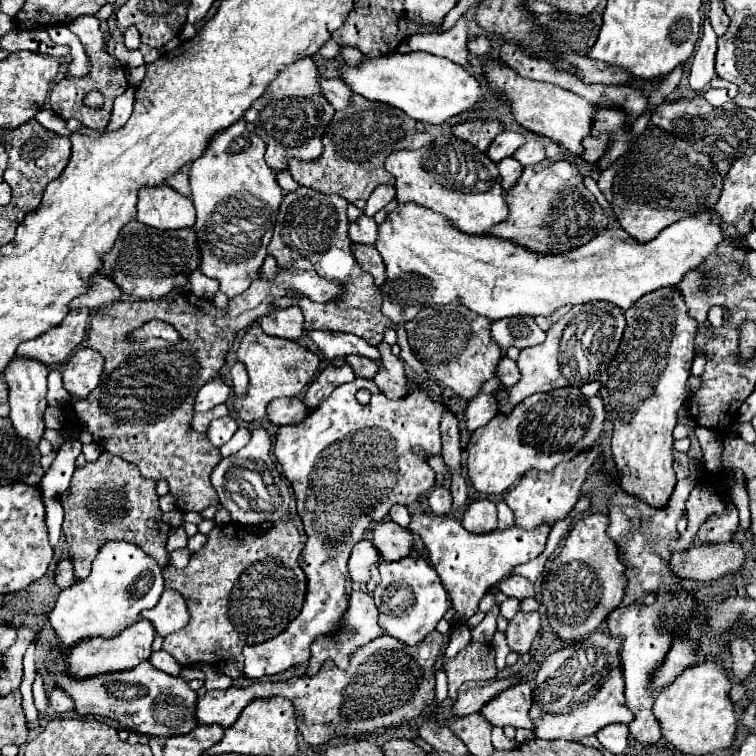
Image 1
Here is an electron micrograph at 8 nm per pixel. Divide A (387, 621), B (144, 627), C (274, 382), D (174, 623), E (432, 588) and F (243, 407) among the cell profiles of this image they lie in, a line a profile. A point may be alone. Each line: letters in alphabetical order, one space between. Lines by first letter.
A E
B
C F
D

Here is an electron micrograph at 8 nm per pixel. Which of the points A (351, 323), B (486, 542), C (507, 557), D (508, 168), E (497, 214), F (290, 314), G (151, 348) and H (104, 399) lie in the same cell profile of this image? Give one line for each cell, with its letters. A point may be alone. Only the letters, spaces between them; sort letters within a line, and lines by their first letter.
A
B C
D
E
F
G H

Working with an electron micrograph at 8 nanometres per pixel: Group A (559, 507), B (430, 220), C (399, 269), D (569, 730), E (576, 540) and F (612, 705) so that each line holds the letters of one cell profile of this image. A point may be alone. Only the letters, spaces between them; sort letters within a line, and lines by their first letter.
A
B C
D F
E

